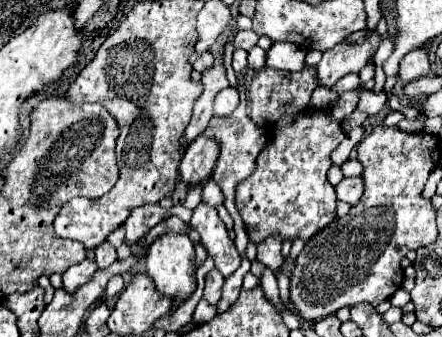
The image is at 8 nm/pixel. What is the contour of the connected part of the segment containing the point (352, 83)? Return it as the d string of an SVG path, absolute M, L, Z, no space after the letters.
M349 73L349 75L341 77L341 79L331 87L331 91L335 91L337 95L343 95L343 93L347 93L347 91L359 89L359 85L361 85L359 75L357 75L357 73Z

